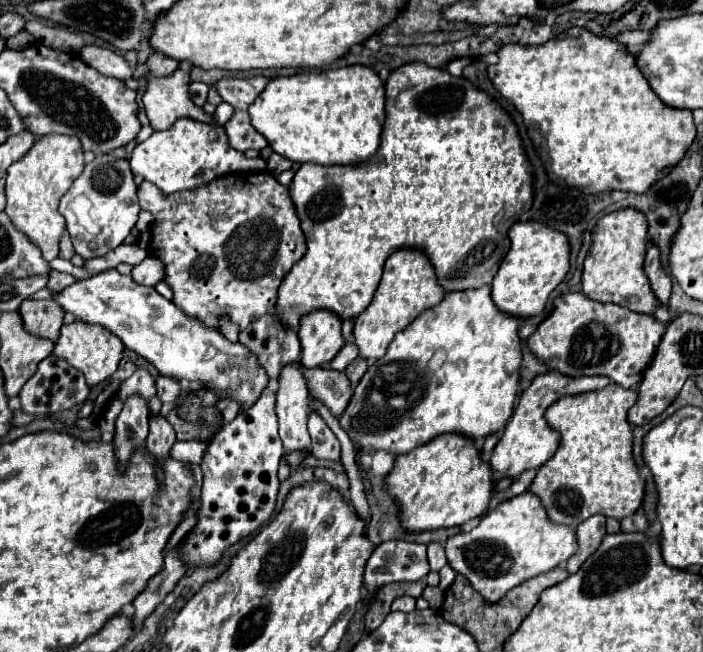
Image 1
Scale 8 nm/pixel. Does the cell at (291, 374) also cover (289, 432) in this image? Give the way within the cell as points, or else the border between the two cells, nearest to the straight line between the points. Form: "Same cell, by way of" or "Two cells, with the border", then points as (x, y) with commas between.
Same cell, by way of (300, 405)

